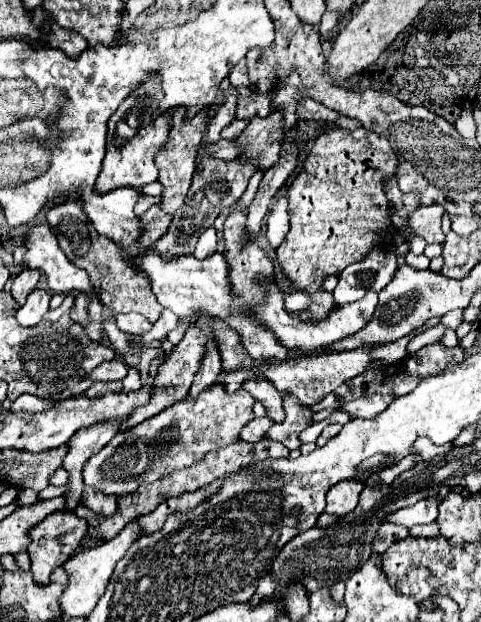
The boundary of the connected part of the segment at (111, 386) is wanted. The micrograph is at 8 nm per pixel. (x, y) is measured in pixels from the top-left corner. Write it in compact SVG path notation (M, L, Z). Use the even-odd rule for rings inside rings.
M99 381L99 383L93 383L85 391L87 397L97 397L97 395L105 395L105 393L121 393L121 381Z

